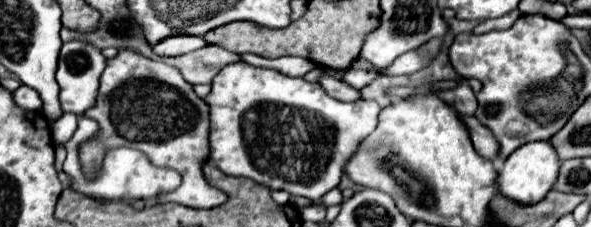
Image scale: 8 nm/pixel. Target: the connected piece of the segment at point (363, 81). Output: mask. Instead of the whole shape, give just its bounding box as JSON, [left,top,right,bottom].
[348,70,378,88]

